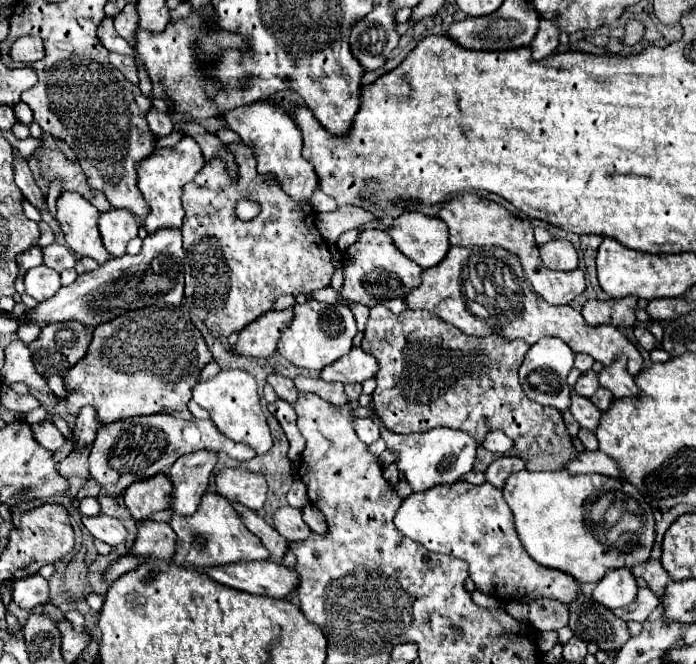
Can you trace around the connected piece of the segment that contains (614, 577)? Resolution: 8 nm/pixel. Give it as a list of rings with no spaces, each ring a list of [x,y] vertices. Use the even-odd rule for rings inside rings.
[[[610,569],[594,587],[592,597],[608,609],[626,607],[636,599],[638,583],[632,569]]]

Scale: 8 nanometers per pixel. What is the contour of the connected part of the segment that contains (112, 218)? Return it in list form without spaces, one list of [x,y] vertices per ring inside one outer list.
[[[110,209],[100,215],[102,241],[112,257],[122,257],[126,253],[126,245],[138,235],[138,227],[140,223],[126,209]]]

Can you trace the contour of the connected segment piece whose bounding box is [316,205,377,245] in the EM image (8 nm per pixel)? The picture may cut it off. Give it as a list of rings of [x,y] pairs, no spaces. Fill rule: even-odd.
[[[346,205],[346,207],[338,207],[336,211],[330,211],[330,213],[318,213],[316,227],[318,227],[320,235],[330,245],[334,245],[342,233],[346,233],[350,229],[360,229],[376,219],[374,213],[366,211],[362,207]]]

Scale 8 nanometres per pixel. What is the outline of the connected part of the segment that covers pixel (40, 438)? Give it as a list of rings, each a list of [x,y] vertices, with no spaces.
[[[52,421],[34,423],[32,433],[34,433],[34,439],[48,451],[56,451],[64,443],[64,435],[56,429],[56,425]]]

